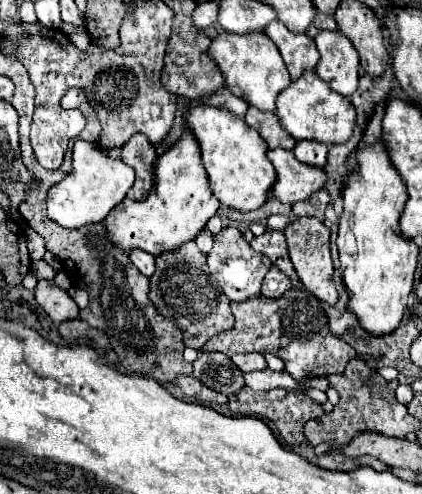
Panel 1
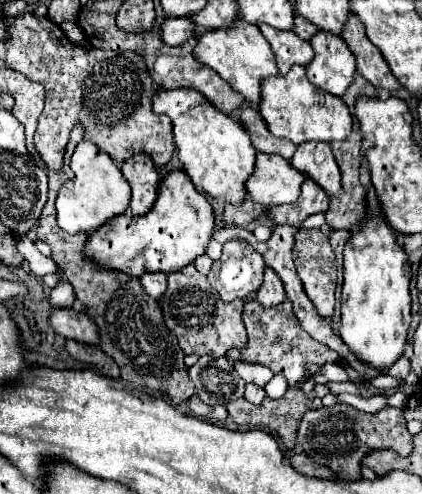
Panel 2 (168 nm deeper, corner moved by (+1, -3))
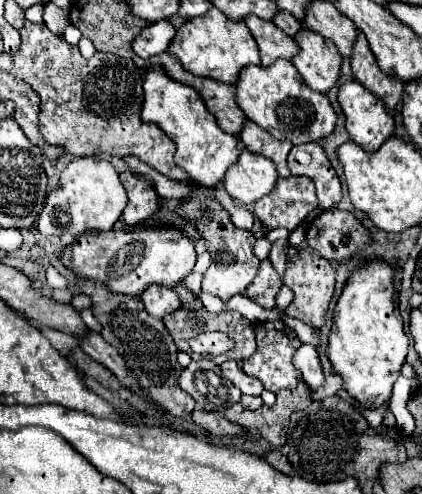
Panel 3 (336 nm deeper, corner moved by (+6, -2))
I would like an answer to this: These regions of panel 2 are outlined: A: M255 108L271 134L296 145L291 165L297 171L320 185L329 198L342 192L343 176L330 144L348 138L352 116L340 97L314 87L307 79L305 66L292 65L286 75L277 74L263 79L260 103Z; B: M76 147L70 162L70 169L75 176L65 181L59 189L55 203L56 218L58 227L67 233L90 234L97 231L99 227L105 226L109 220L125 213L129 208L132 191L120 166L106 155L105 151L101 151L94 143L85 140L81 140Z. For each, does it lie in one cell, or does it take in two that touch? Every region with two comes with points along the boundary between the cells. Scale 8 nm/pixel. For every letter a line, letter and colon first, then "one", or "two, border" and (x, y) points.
A: two, border (330, 143), (326, 141), (306, 141), (296, 146)
B: one

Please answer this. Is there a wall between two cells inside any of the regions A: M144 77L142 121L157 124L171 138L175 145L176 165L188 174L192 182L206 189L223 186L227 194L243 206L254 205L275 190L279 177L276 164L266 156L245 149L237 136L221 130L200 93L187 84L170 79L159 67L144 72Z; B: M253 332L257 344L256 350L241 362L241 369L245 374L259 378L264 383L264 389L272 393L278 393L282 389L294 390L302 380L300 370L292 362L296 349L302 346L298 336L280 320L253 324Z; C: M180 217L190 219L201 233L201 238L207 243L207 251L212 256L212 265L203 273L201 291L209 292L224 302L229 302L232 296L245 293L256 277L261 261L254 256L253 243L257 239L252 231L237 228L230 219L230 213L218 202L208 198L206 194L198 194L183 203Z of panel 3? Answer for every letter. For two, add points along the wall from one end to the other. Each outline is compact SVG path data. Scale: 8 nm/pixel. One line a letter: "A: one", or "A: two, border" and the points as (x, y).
A: two, border (243, 147), (237, 161), (224, 174), (222, 185)
B: one
C: one

